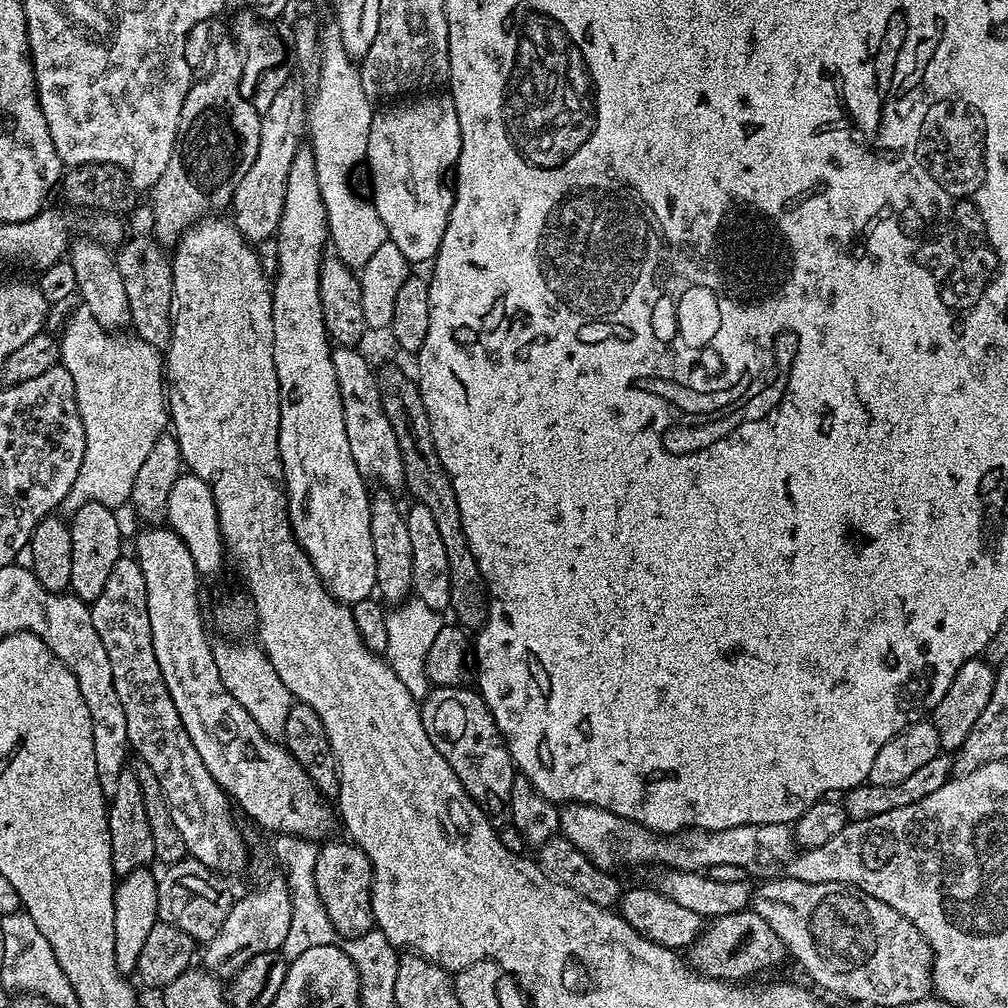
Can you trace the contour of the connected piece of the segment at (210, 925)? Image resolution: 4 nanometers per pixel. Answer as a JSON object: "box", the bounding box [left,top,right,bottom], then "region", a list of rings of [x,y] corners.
{"box":[156,858,234,942],"region":[[[191,858],[167,865],[163,871],[156,881],[159,923],[178,926],[178,930],[190,934],[197,942],[212,940],[222,930],[222,922],[226,922],[234,903],[234,896],[228,893],[228,884],[224,881],[227,879]]]}

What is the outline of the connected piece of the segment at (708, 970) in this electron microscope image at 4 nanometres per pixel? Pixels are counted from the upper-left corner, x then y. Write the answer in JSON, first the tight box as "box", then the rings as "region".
{"box":[686,910,786,982],"region":[[[753,910],[713,919],[686,952],[688,963],[703,976],[729,982],[747,981],[744,980],[747,976],[756,976],[767,968],[778,967],[784,958],[786,959],[786,949],[782,938],[767,925],[765,918]]]}

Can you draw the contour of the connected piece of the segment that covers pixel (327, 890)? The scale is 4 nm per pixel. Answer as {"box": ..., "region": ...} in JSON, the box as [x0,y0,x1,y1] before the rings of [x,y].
{"box":[314,842,374,938],"region":[[[351,842],[328,844],[319,849],[314,882],[318,897],[340,938],[366,935],[374,928],[372,918],[372,863],[361,848]]]}

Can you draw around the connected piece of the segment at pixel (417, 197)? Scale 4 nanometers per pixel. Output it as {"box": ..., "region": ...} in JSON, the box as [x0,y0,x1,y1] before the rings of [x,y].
{"box":[367,94,460,265],"region":[[[416,94],[411,98],[401,99],[393,108],[373,111],[368,139],[367,171],[372,171],[372,205],[378,210],[378,218],[388,231],[390,243],[402,250],[404,257],[413,265],[423,260],[435,261],[436,252],[442,246],[442,234],[446,234],[448,215],[452,209],[453,193],[444,189],[444,171],[455,169],[460,158],[460,127],[458,110],[451,95],[432,96],[436,94]]]}

